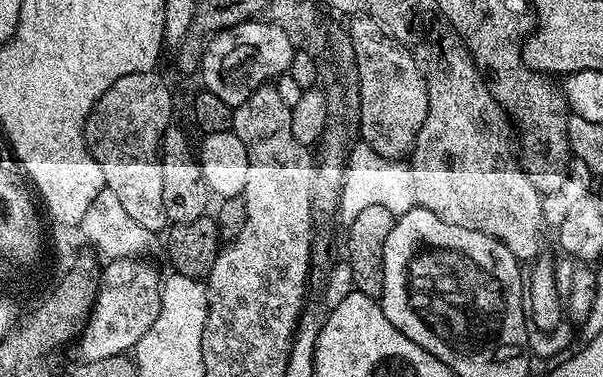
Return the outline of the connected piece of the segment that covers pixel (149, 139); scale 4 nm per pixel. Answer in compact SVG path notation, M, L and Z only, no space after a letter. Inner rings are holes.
M150 71L126 74L126 78L118 78L118 82L114 82L114 86L110 86L110 90L106 90L106 94L102 94L102 98L98 98L98 102L92 107L92 113L84 124L84 143L98 162L98 166L102 166L106 187L118 194L122 206L126 208L130 217L146 230L160 234L170 224L166 206L162 206L160 139L168 129L168 125L173 123L174 116L172 116L172 92L164 85L163 78L156 75L155 71Z

